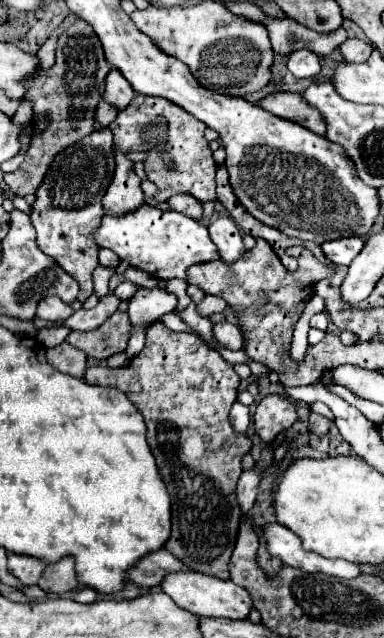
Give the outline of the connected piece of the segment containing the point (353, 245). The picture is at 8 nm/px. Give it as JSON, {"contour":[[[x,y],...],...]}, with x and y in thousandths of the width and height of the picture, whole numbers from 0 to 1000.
{"contour":[[[880,373],[839,382],[849,404],[870,414],[896,414],[896,417],[906,417],[938,398],[943,389],[948,389],[943,373]]]}

